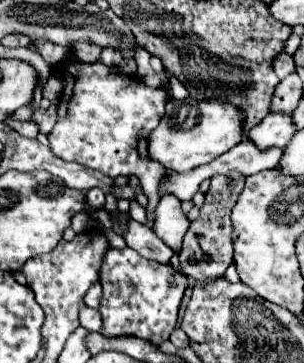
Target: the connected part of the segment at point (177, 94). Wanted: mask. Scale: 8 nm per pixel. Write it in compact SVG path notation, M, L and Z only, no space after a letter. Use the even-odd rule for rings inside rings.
M168 72L168 76L170 76L170 92L172 92L172 98L176 98L176 100L186 100L186 98L188 98L188 90L184 88L184 84L180 84L170 72Z

